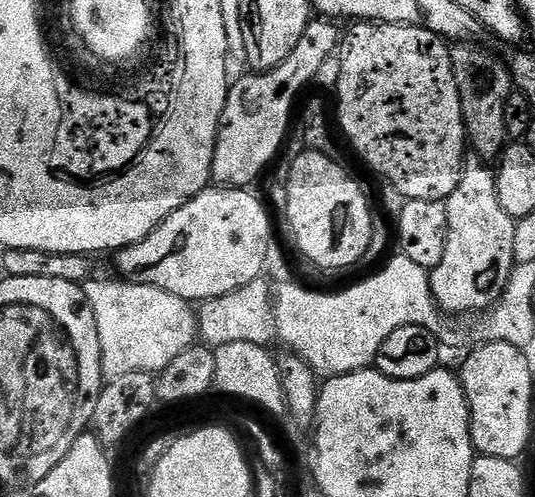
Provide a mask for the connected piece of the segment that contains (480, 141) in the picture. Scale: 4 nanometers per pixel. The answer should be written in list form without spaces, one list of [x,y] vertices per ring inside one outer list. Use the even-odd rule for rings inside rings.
[[[463,41],[451,47],[451,64],[461,93],[463,120],[467,126],[467,142],[476,156],[495,161],[502,156],[509,143],[505,127],[505,105],[513,93],[511,68],[487,47],[475,41]]]

